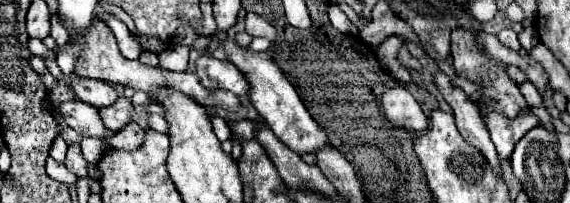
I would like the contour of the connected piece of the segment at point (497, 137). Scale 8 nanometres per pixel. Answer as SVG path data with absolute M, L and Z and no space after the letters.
M481 110L481 116L483 116L483 122L491 134L491 140L499 152L501 158L509 158L513 154L513 148L515 144L535 126L539 126L539 118L531 112L525 112L513 120L505 118L503 114L489 114L485 110Z

